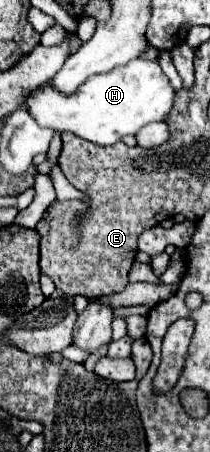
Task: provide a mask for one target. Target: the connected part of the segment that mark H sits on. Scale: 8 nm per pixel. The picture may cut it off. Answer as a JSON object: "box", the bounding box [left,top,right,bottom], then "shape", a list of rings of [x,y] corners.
{"box":[27,57,175,145],"shape":[[[139,57],[127,65],[111,69],[109,73],[91,75],[79,91],[69,97],[51,87],[39,87],[31,97],[27,97],[27,109],[41,127],[51,127],[59,133],[71,131],[97,145],[113,145],[125,135],[139,133],[147,123],[165,121],[173,109],[173,101],[175,89],[159,63]]]}

